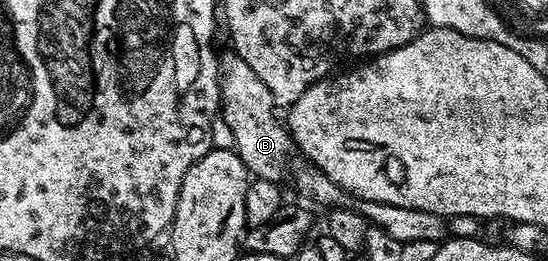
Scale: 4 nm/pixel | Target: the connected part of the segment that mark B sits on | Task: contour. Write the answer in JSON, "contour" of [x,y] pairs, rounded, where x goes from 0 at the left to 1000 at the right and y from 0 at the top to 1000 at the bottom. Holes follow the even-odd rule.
{"contour":[[[423,192],[403,203],[398,238],[398,360],[401,372],[401,460],[420,502],[423,563],[445,636],[473,690],[495,690],[511,713],[531,705],[568,785],[582,782],[589,805],[628,797],[650,805],[684,874],[723,912],[723,927],[805,927],[816,916],[816,847],[781,805],[752,805],[745,789],[715,789],[715,774],[679,774],[644,751],[635,728],[613,713],[569,617],[560,613],[529,525],[529,494],[505,444],[504,402],[489,330],[474,314],[460,253],[445,238]],[[522,701],[522,705],[520,705]],[[573,778],[573,782],[571,782]]]}

